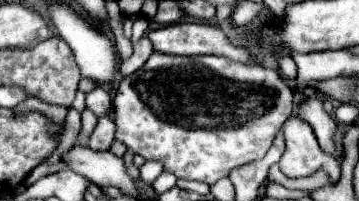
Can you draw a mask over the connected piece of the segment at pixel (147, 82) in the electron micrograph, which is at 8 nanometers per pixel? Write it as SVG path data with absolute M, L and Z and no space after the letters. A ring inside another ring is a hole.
M154 51L150 59L120 81L116 89L116 139L128 145L146 161L160 161L164 171L180 179L216 183L228 177L232 169L262 159L270 149L276 133L294 111L294 91L286 85L276 69L264 65L242 65L232 59L198 55L164 55Z

